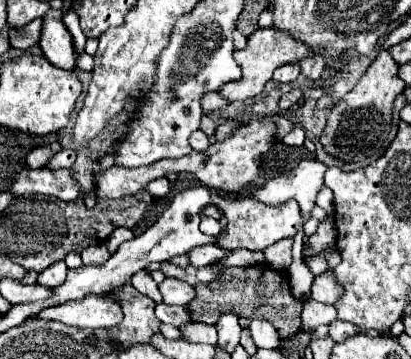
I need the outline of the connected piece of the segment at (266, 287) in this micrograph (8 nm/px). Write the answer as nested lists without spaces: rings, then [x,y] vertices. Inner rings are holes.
[[[253,265],[253,267],[229,267],[217,281],[197,283],[195,299],[187,305],[191,319],[199,323],[215,325],[221,313],[237,313],[247,319],[267,319],[279,333],[281,339],[291,337],[301,329],[301,309],[303,303],[291,295],[289,281],[285,273],[269,269],[269,265]]]

